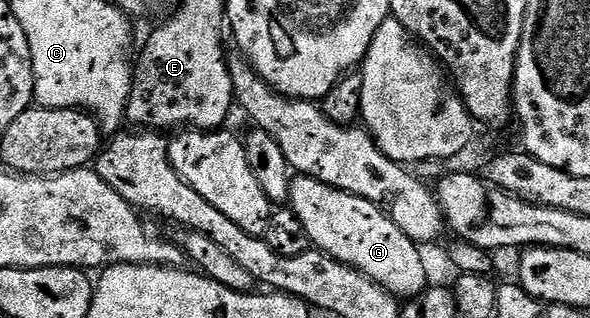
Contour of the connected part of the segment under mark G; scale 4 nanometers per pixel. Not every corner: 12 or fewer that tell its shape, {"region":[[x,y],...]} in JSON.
{"region":[[311,175],[289,206],[312,248],[400,300],[427,290],[420,244],[377,204]]}

